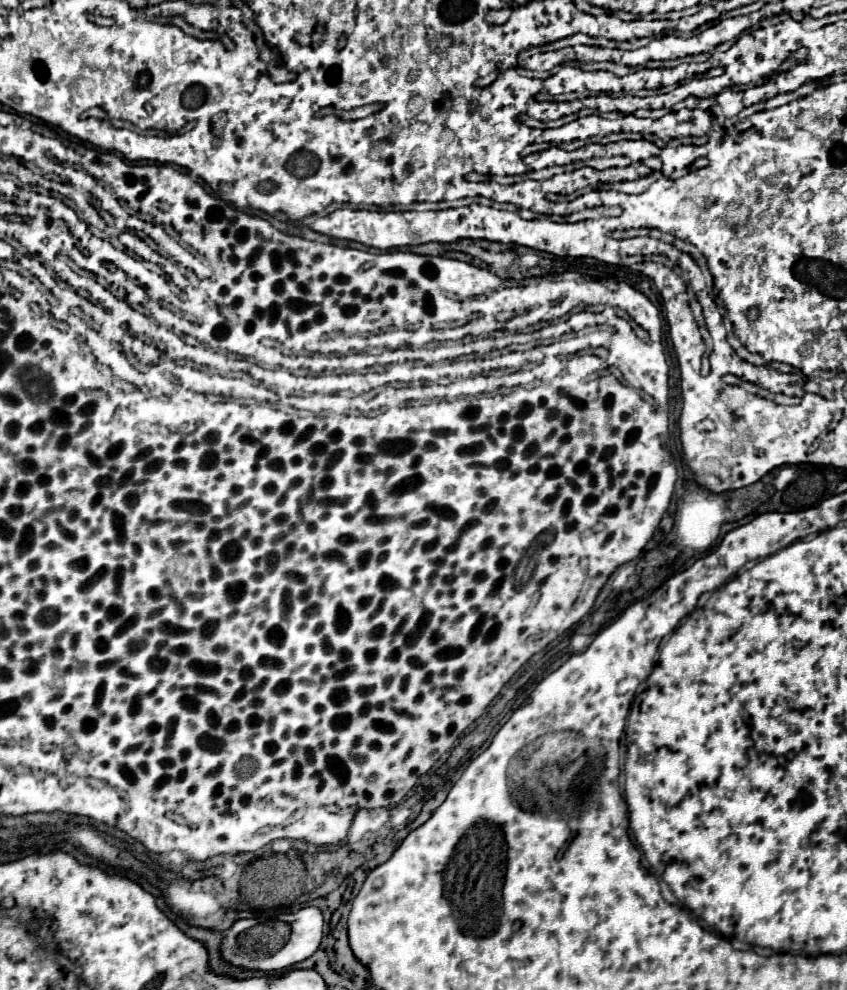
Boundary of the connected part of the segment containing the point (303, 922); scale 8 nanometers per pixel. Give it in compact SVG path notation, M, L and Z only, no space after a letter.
M304 906L298 912L284 912L284 922L280 920L260 922L258 918L238 920L226 932L222 944L222 956L234 966L250 970L264 970L264 972L286 970L306 960L318 950L322 942L322 928L324 928L324 916L322 910L316 906Z

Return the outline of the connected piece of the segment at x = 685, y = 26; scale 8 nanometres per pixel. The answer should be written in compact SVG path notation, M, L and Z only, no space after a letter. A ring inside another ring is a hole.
M701 11L688 17L679 19L679 25L674 28L675 31L693 31L701 26Z

